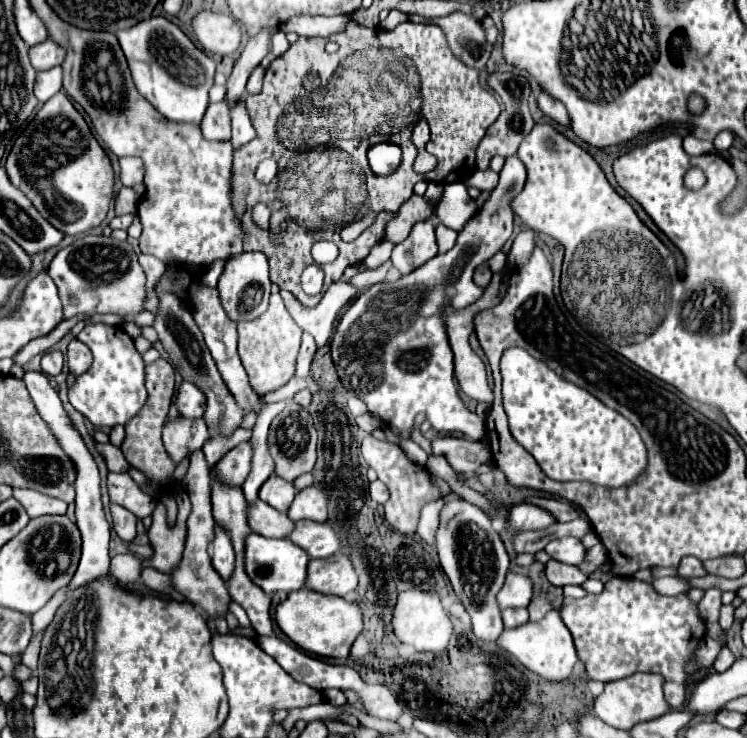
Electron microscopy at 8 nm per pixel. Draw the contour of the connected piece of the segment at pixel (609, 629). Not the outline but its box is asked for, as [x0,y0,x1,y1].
[560,576,704,708]

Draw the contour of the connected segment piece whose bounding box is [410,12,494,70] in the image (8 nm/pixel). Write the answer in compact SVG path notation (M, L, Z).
M452 12L444 18L432 18L432 20L410 16L410 20L412 22L432 22L444 28L454 56L460 58L466 66L480 70L486 64L488 56L492 54L494 46L486 40L486 32L482 24L464 12Z

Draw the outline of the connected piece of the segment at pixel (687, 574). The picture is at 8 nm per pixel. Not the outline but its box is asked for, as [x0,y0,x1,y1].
[678,556,707,578]

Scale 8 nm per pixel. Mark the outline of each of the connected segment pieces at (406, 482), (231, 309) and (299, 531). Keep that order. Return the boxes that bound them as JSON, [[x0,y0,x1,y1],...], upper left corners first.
[[360,436,440,534],[218,252,270,322],[288,520,342,558]]

